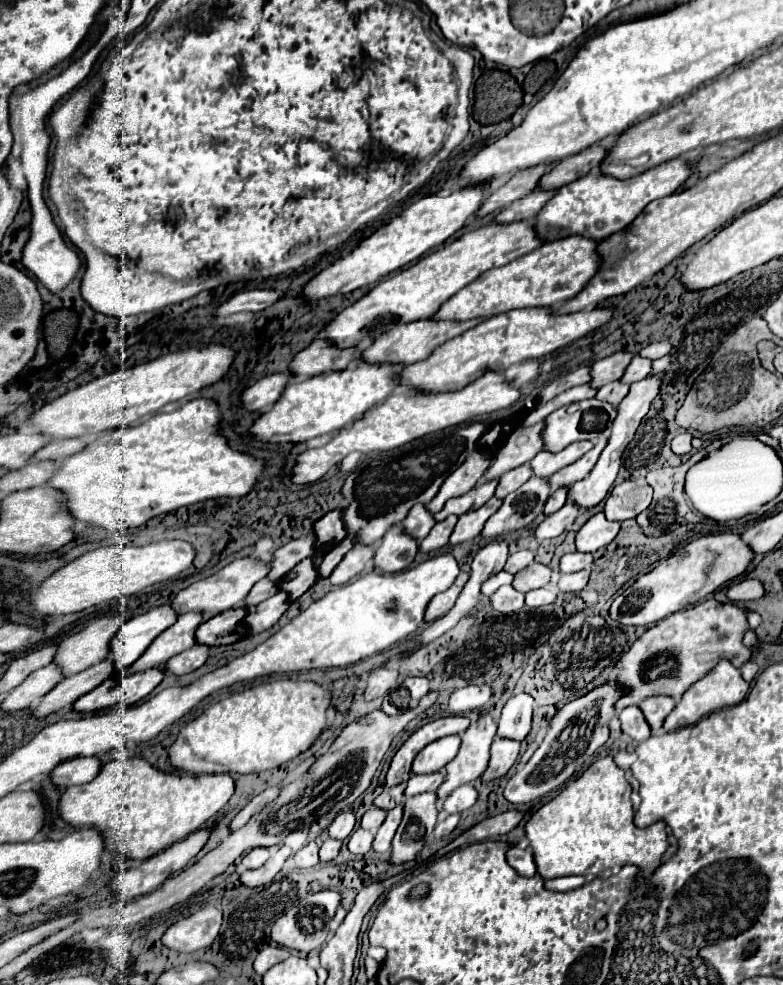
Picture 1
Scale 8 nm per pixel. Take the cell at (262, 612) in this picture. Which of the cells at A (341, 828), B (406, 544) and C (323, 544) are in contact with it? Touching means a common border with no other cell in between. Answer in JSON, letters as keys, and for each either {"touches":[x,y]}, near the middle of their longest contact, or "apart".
{"A":"apart","B":"apart","C":"apart"}

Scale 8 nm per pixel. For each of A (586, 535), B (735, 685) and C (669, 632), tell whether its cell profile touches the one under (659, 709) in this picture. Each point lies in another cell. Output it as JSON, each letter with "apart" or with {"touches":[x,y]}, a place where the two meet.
{"A":"apart","B":{"touches":[667,715]},"C":{"touches":[658,694]}}

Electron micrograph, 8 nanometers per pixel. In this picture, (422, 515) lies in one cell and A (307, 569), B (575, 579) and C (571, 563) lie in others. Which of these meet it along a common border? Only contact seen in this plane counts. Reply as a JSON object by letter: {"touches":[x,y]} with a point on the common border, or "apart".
{"A":"apart","B":"apart","C":"apart"}

